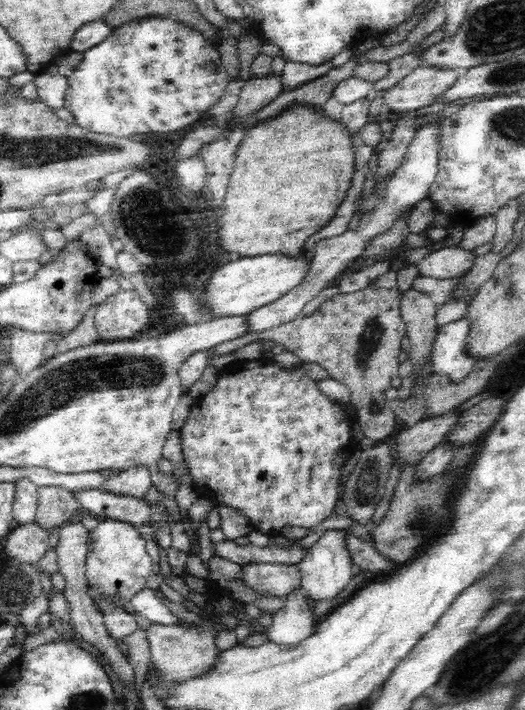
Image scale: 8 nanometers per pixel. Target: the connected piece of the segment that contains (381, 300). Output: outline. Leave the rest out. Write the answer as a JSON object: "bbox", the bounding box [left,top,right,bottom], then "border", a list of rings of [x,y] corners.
{"bbox":[209,288,405,443],"border":[[[364,288],[354,294],[336,294],[330,300],[326,300],[312,316],[304,316],[302,312],[290,322],[222,342],[211,348],[212,354],[209,358],[220,358],[254,341],[272,340],[280,343],[304,363],[320,364],[329,372],[329,378],[347,386],[350,390],[351,404],[356,407],[355,422],[362,427],[366,438],[378,443],[393,436],[392,432],[397,423],[396,415],[384,396],[384,390],[391,387],[390,380],[398,374],[404,357],[400,342],[405,332],[400,292],[396,288]]]}

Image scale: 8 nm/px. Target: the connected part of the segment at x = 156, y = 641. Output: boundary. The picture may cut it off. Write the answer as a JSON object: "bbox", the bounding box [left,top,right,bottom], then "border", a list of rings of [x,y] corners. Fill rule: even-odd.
{"bbox":[145,624,221,683],"border":[[[152,624],[145,630],[152,653],[151,666],[157,667],[166,683],[182,683],[210,671],[218,663],[221,651],[216,646],[217,631],[201,625]]]}

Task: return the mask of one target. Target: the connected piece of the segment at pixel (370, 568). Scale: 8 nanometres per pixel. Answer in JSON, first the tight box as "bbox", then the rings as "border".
{"bbox":[346,533,397,574],"border":[[[352,533],[346,534],[346,545],[354,563],[371,574],[390,574],[397,564],[389,558],[382,558],[372,543],[366,542]]]}

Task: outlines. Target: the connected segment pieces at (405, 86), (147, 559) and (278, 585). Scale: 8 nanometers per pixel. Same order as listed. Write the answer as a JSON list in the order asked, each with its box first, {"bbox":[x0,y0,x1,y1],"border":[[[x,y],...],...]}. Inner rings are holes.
[{"bbox":[383,66,462,112],"border":[[[418,66],[385,91],[383,106],[386,111],[408,112],[434,104],[462,74],[457,69]]]},{"bbox":[87,519,152,607],"border":[[[114,519],[102,520],[90,531],[87,542],[87,584],[98,596],[114,600],[114,604],[128,607],[131,598],[146,588],[151,575],[152,558],[146,551],[146,541],[134,529],[134,525]]]},{"bbox":[241,563,302,598],"border":[[[246,563],[241,565],[241,570],[243,570],[241,580],[244,583],[252,588],[261,587],[261,590],[265,590],[272,597],[285,598],[290,592],[301,587],[302,573],[297,564]]]}]

